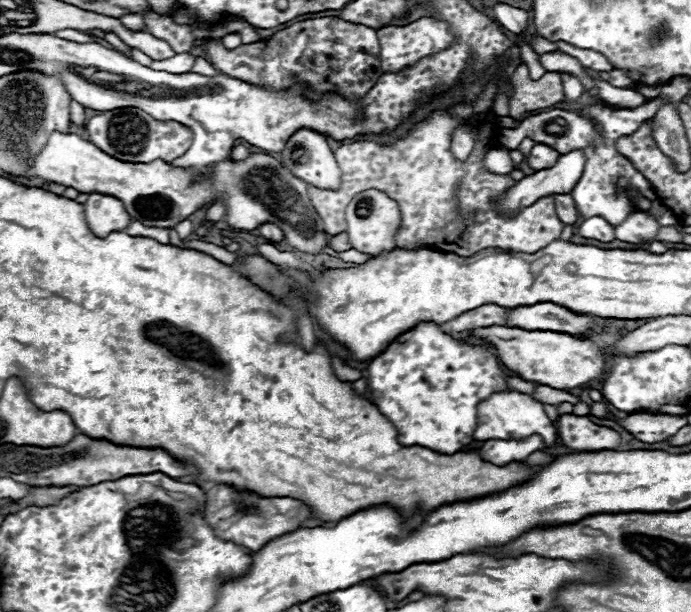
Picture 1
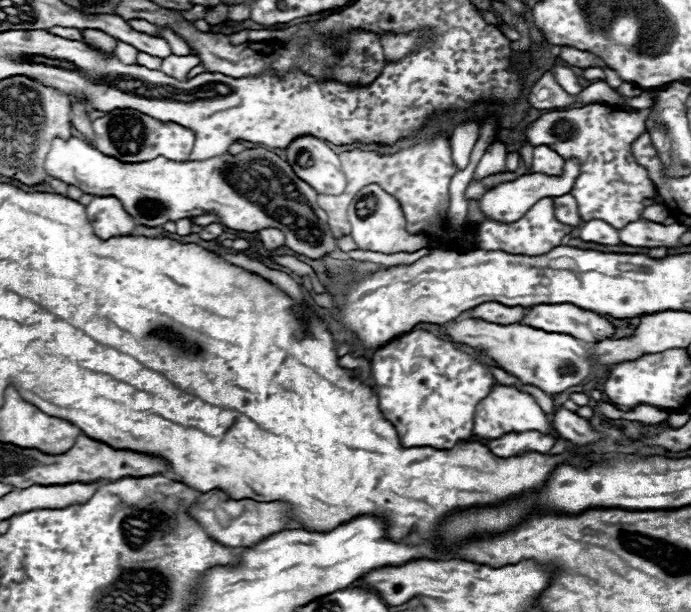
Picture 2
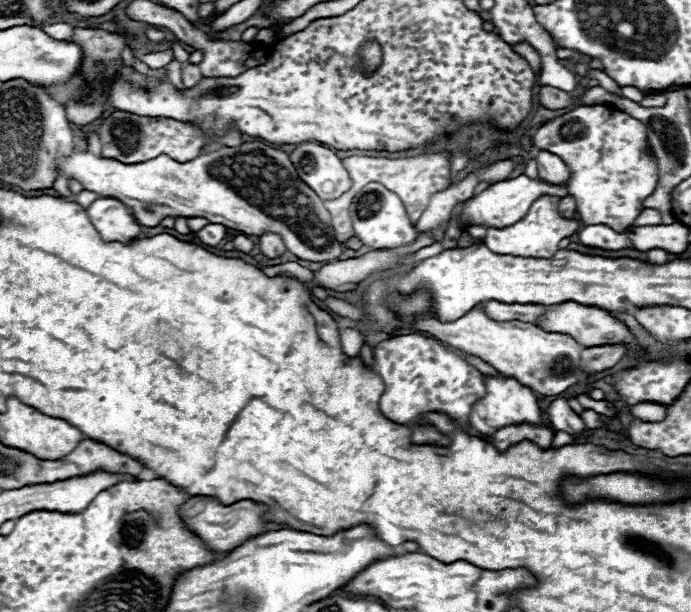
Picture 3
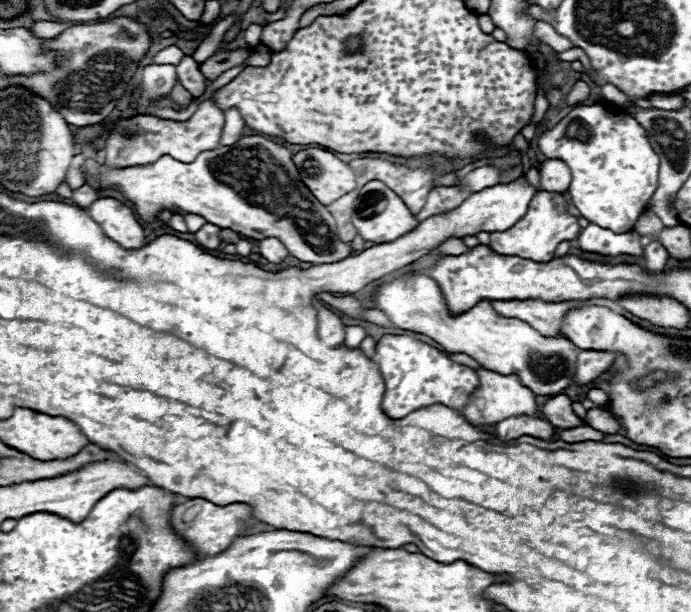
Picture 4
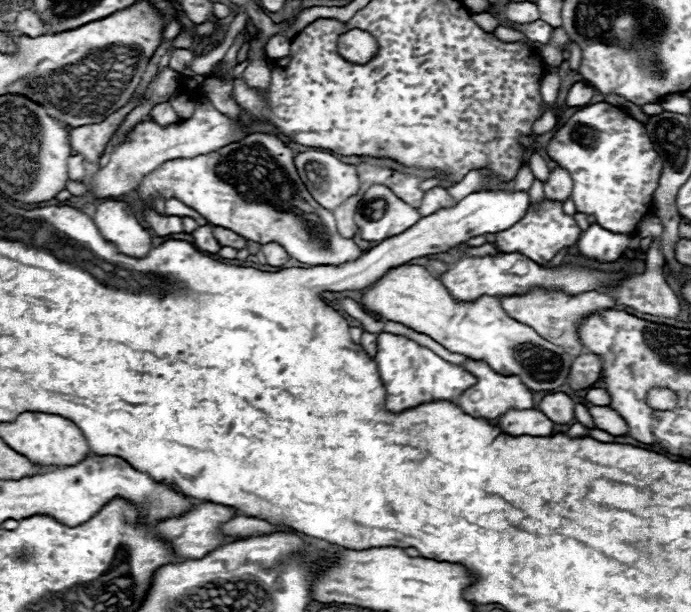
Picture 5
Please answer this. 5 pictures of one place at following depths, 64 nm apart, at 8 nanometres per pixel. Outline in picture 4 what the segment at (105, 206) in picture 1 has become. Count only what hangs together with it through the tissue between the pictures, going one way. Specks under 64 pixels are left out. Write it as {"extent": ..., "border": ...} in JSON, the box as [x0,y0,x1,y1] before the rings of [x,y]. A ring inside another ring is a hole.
{"extent":[88,198,144,248],"border":[[[98,198],[88,208],[90,218],[102,228],[104,236],[118,242],[122,248],[140,248],[144,230],[132,208],[114,198]]]}

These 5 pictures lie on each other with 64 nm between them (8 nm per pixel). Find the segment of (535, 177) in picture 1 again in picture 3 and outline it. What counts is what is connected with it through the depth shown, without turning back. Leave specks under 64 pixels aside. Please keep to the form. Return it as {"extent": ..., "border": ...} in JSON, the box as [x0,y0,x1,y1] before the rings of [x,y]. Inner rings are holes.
{"extent":[462,174,568,228],"border":[[[526,174],[514,178],[514,180],[502,180],[492,184],[490,188],[482,190],[480,194],[476,194],[472,200],[466,202],[464,212],[462,212],[462,226],[470,226],[470,224],[484,224],[484,226],[496,226],[496,228],[504,228],[504,226],[512,226],[514,222],[518,222],[520,218],[524,218],[524,214],[528,212],[528,208],[532,206],[532,202],[540,196],[559,196],[564,197],[568,193],[568,182],[560,184],[560,186],[552,186],[544,180],[532,180]]]}

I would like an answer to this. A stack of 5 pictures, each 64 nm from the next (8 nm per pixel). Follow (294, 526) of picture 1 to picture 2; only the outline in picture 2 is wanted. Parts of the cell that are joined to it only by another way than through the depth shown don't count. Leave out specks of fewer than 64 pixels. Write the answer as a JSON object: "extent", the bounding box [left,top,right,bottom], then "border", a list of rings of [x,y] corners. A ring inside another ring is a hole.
{"extent":[188,490,292,546],"border":[[[210,490],[198,498],[196,504],[188,508],[190,516],[196,518],[204,530],[220,544],[224,546],[254,546],[256,542],[262,542],[264,538],[278,534],[282,530],[288,530],[292,516],[290,508],[286,502],[256,502],[252,498],[242,498],[242,500],[232,500],[228,498],[226,492],[222,490]]]}

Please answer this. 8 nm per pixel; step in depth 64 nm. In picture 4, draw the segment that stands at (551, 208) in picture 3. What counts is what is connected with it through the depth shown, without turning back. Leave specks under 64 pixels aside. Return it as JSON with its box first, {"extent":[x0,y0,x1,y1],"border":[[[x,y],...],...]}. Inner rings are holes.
{"extent":[488,192,580,262],"border":[[[538,192],[530,202],[528,214],[518,224],[514,224],[512,228],[508,228],[504,232],[490,232],[490,244],[488,246],[494,252],[506,254],[506,256],[520,256],[520,258],[530,258],[536,262],[552,260],[556,254],[556,246],[562,240],[574,240],[580,232],[578,220],[566,212],[564,204],[566,204],[566,200],[562,194]]]}

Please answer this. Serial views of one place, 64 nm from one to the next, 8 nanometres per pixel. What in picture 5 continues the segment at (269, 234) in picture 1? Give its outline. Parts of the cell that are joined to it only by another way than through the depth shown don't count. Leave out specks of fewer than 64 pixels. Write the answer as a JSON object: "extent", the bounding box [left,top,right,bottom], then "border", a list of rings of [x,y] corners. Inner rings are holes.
{"extent":[262,242,288,266],"border":[[[276,242],[262,244],[262,252],[264,252],[266,262],[268,262],[270,266],[284,266],[284,264],[288,262],[286,250],[284,250],[280,244],[276,244]]]}

